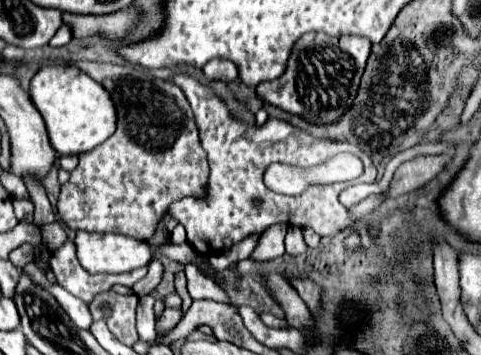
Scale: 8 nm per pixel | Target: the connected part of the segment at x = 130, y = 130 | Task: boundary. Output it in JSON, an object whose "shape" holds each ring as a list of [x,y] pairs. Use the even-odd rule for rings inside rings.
{"shape":[[[43,59],[41,67],[45,65],[79,67],[107,89],[117,111],[115,133],[99,147],[79,155],[79,165],[61,187],[57,203],[61,219],[73,231],[83,229],[119,233],[143,241],[151,239],[169,203],[201,195],[209,175],[207,157],[183,91],[175,83],[157,79],[131,65]]]}

